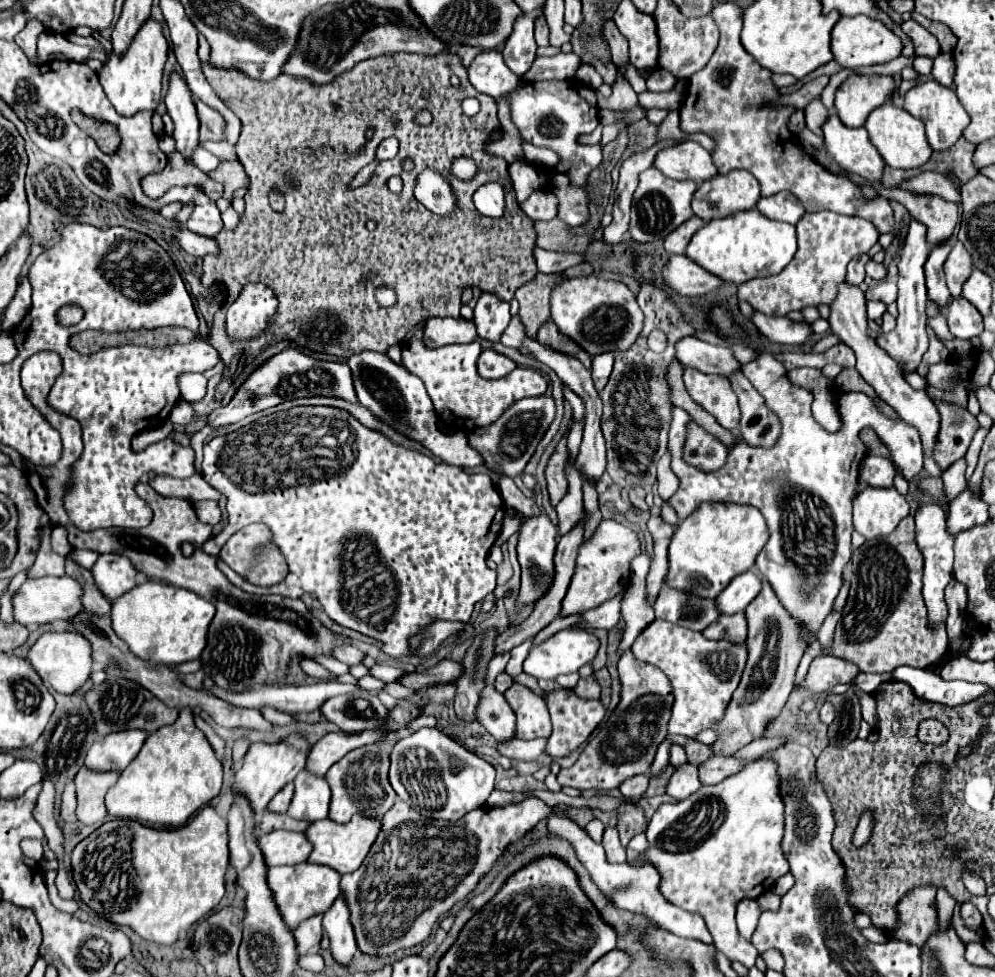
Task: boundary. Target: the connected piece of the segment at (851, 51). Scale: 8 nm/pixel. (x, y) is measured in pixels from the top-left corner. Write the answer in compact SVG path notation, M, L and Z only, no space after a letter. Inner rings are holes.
M857 15L857 17L841 17L837 21L837 25L833 27L831 51L835 55L835 61L841 67L855 69L855 67L863 67L863 65L877 65L877 63L887 63L891 59L897 59L903 51L903 43L881 21L871 19L867 15Z

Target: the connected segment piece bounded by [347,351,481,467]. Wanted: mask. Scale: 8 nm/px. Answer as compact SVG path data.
M363 351L359 355L351 355L347 359L347 365L353 371L353 383L355 383L359 403L363 403L375 419L393 427L401 435L421 443L447 465L457 465L457 467L481 465L481 455L467 443L467 437L463 433L445 435L443 431L439 431L433 403L425 391L423 381L417 375L409 373L405 367L401 367L397 363L391 363L391 359L387 355L379 355L373 351Z

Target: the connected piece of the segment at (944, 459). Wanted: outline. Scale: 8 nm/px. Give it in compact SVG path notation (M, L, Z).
M933 399L933 403L941 415L933 459L943 473L957 459L965 457L967 447L969 447L975 431L979 429L979 423L977 423L977 417L971 415L965 407L949 405L945 401L935 399Z

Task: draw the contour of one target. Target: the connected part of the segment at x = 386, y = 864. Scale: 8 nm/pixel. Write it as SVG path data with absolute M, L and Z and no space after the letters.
M525 799L521 803L497 809L475 809L455 823L443 823L437 819L421 817L415 809L407 807L407 803L395 801L395 805L383 817L383 831L373 843L367 859L357 871L343 875L341 879L341 897L351 911L351 925L357 937L357 947L373 957L389 957L399 949L409 949L423 943L431 935L435 923L469 893L473 893L475 885L493 869L507 847L531 833L541 819L551 815L551 811L553 807L541 799Z

